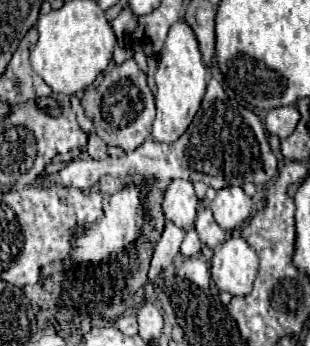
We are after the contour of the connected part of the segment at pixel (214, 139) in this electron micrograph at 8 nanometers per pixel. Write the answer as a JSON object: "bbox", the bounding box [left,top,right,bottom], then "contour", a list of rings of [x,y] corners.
{"bbox":[46,80,276,190],"contour":[[[210,80],[206,88],[206,96],[202,98],[202,106],[194,116],[188,130],[172,144],[154,144],[146,140],[134,152],[124,154],[122,158],[104,158],[104,160],[72,160],[64,170],[54,176],[46,178],[46,184],[64,184],[86,190],[94,186],[104,174],[112,174],[116,178],[138,176],[138,178],[156,178],[161,181],[161,190],[166,190],[174,178],[190,180],[190,182],[204,182],[212,188],[224,186],[242,186],[252,182],[262,186],[276,176],[276,156],[270,150],[266,130],[260,118],[240,106],[236,100],[228,98],[222,84],[218,80]]]}

